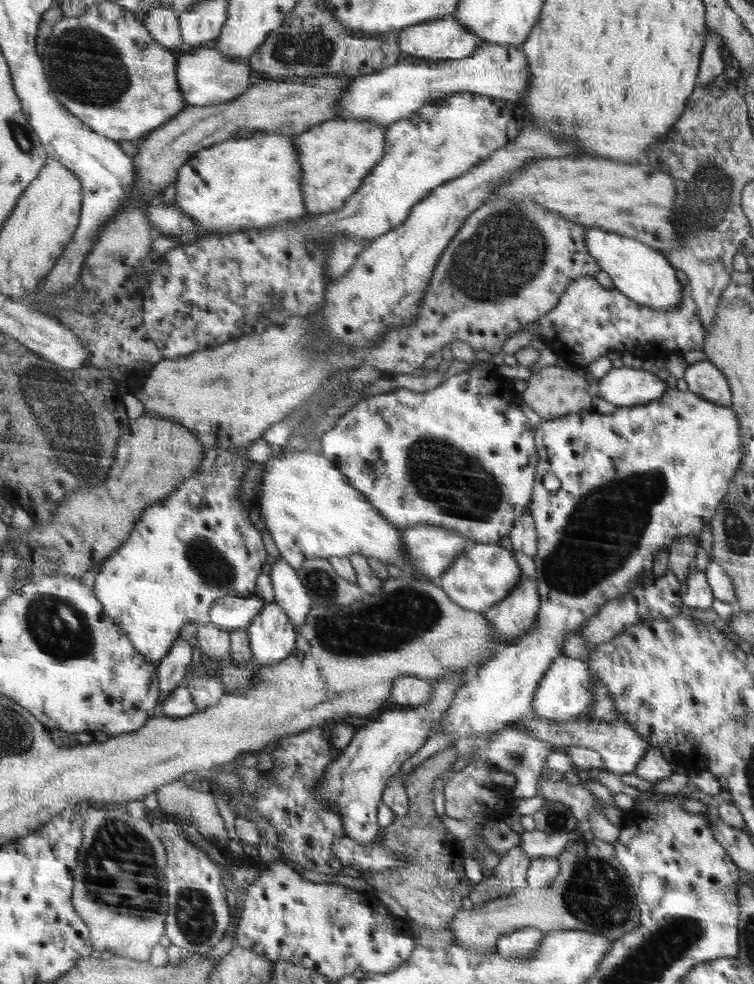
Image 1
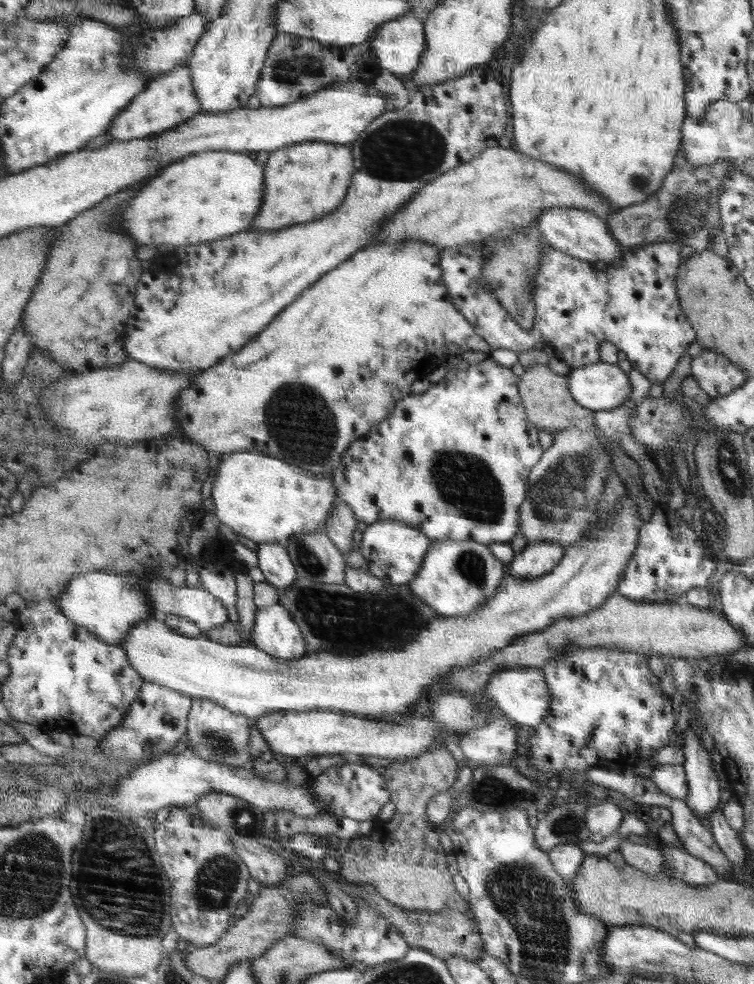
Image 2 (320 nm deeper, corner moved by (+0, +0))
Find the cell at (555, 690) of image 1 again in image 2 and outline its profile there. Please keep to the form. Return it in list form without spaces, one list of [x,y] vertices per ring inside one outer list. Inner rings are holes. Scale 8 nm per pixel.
[[[528,667],[500,669],[493,674],[484,689],[507,718],[511,718],[527,728],[540,725],[544,715],[548,712],[550,691],[541,669]]]

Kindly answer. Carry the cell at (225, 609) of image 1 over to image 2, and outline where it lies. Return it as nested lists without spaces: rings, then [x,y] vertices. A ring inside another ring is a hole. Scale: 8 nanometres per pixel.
[[[161,577],[152,579],[146,590],[149,590],[149,597],[160,614],[189,618],[197,623],[203,633],[230,621],[228,607],[204,587],[174,587],[166,577]]]

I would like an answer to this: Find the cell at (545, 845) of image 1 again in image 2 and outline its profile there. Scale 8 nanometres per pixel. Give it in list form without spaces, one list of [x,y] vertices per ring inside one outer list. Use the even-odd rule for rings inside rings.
[[[616,799],[611,801],[592,802],[585,812],[585,824],[592,835],[600,833],[604,837],[610,836],[622,826],[622,812],[618,814]]]

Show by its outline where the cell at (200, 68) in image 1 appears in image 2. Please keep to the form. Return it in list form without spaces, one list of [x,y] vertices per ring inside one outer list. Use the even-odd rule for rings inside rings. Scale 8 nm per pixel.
[[[188,61],[183,62],[182,65],[173,68],[161,77],[150,80],[146,90],[134,98],[128,108],[122,110],[120,116],[112,122],[108,136],[119,141],[144,139],[153,133],[162,133],[164,130],[172,129],[175,125],[180,125],[182,121],[200,112],[202,112],[202,106],[195,91],[192,71]]]

